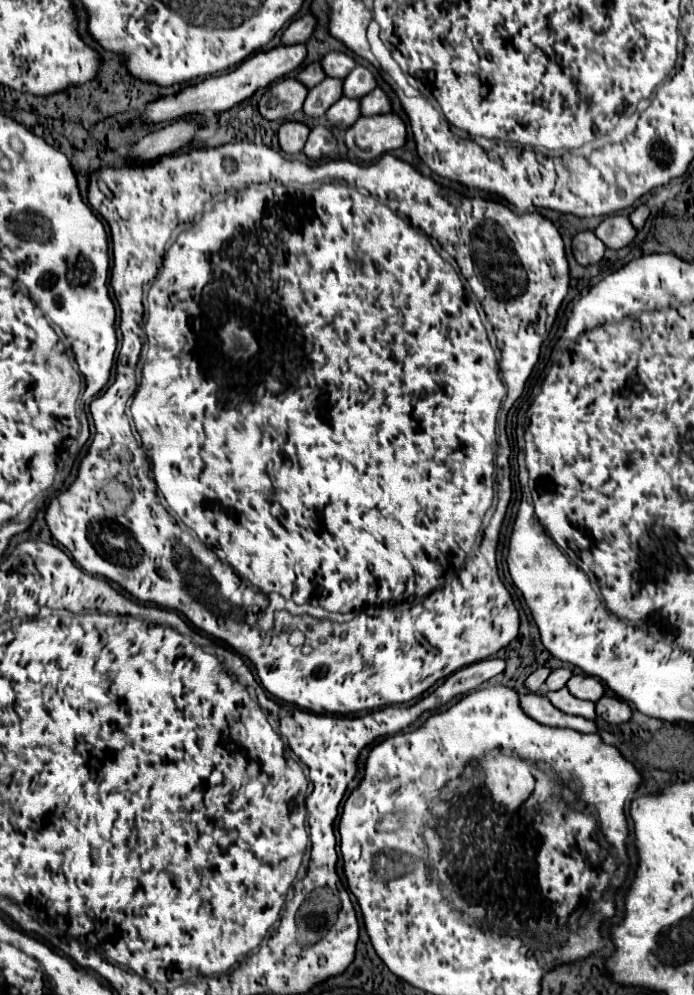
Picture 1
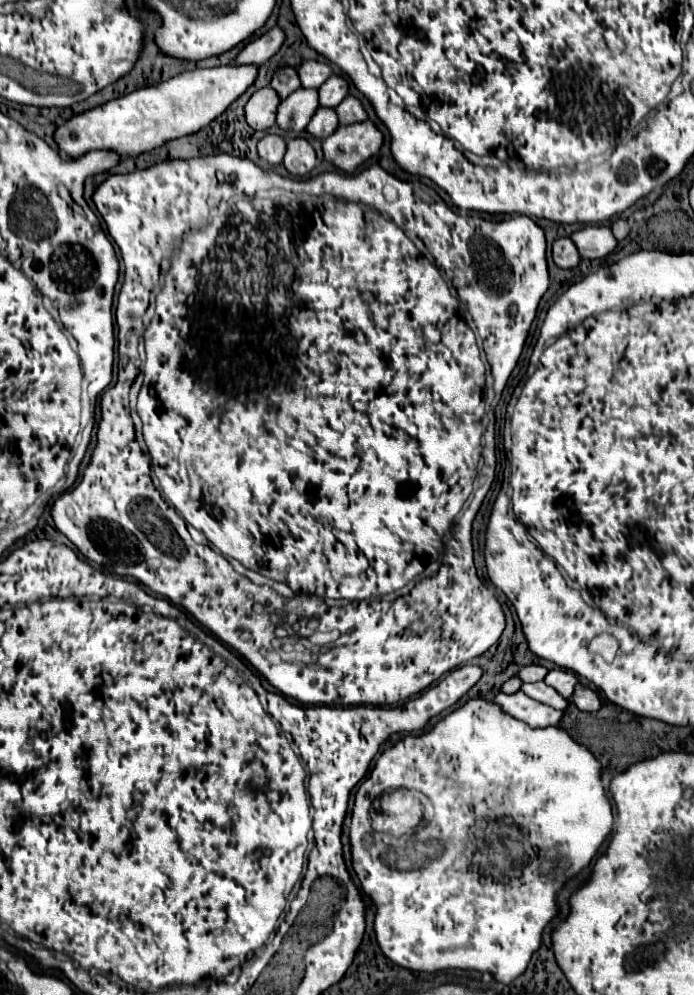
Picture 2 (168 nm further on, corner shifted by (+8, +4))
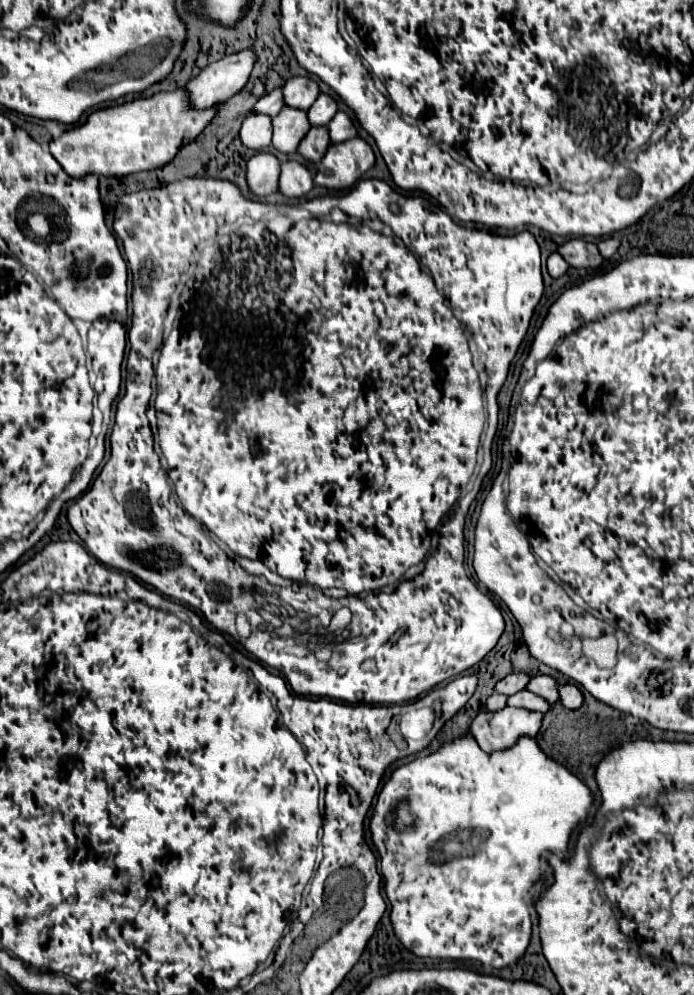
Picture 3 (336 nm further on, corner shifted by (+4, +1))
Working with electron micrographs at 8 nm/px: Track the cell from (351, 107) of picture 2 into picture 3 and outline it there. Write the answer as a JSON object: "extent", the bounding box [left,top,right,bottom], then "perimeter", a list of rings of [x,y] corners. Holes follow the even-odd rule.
{"extent":[328,111,356,143],"perimeter":[[[340,111],[340,113],[328,123],[328,135],[330,135],[330,143],[342,143],[342,141],[348,141],[348,139],[356,137],[356,129],[354,129],[352,117]]]}

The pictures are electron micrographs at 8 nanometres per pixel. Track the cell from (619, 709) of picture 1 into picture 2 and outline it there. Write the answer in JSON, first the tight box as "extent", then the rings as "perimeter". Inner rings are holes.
{"extent":[572,686,602,712],"perimeter":[[[584,686],[576,688],[576,692],[572,696],[572,702],[584,712],[598,712],[602,708],[602,702],[600,702],[598,694],[590,688],[584,688]]]}

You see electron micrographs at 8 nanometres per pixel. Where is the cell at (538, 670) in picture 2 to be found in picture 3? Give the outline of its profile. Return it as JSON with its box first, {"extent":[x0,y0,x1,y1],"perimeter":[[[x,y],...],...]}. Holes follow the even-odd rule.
{"extent":[494,673,528,695],"perimeter":[[[510,673],[510,675],[506,675],[504,679],[500,679],[498,683],[496,683],[496,687],[494,687],[494,693],[500,693],[500,695],[514,695],[516,691],[522,691],[524,687],[526,687],[526,683],[528,683],[528,675],[526,673]]]}

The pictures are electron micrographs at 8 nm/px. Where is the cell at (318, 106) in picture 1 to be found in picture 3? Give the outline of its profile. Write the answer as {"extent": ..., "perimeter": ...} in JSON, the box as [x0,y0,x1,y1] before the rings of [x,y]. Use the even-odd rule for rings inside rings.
{"extent":[272,107,310,153],"perimeter":[[[284,107],[272,119],[272,125],[274,125],[272,145],[280,153],[294,153],[298,143],[304,139],[304,135],[310,129],[306,113],[300,109],[292,109],[292,107]]]}

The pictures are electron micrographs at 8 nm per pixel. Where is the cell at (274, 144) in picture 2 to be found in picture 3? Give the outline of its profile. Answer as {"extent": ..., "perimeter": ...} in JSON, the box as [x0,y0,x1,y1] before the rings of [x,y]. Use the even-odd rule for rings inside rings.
{"extent":[246,151,280,197],"perimeter":[[[260,151],[256,153],[246,167],[246,183],[256,197],[268,197],[278,189],[278,175],[280,175],[280,161]]]}

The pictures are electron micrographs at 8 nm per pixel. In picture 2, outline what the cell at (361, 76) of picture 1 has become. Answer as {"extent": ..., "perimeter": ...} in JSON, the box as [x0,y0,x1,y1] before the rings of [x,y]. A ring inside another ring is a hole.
{"extent":[320,76,348,108],"perimeter":[[[330,76],[320,88],[320,106],[336,108],[348,96],[348,80],[344,76]]]}

